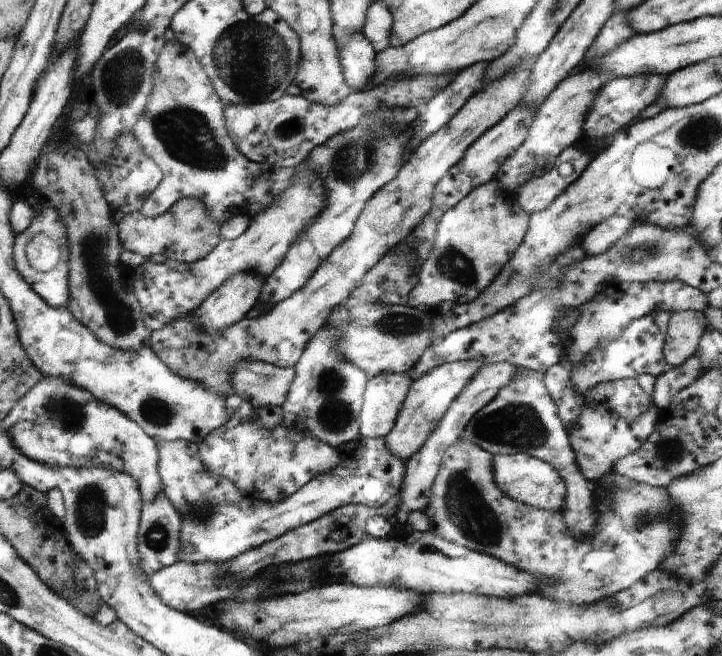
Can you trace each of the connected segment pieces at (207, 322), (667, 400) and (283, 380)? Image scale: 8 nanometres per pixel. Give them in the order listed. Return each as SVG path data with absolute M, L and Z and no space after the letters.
M240 274L228 278L208 302L200 305L194 314L200 318L200 328L214 330L236 324L258 304L264 279L253 274Z
M693 355L684 364L668 369L656 378L652 398L655 398L656 407L668 408L676 392L687 389L695 380L704 374L702 363L698 356Z
M262 361L238 362L230 374L236 394L246 398L254 408L283 405L290 390L288 386L296 378L293 368L280 368Z

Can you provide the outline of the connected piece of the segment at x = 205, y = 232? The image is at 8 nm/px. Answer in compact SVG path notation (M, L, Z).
M184 198L175 202L168 210L168 214L162 214L160 218L150 218L142 214L132 214L132 218L124 216L120 220L120 242L124 242L124 250L136 252L140 256L152 256L152 254L164 254L164 258L182 263L202 260L212 248L218 244L218 224L210 220L206 208L202 202Z

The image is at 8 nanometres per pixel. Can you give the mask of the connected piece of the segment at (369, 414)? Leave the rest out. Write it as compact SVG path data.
M411 373L379 374L368 379L358 416L364 436L384 438L395 428L412 381Z

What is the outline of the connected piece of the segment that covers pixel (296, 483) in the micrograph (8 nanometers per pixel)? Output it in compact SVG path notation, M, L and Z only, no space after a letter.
M238 424L234 428L219 428L208 434L199 447L200 460L210 474L228 478L245 496L266 501L285 499L296 490L306 486L319 474L335 468L340 462L340 453L316 438L290 436L284 426L270 430L254 428L252 424Z

